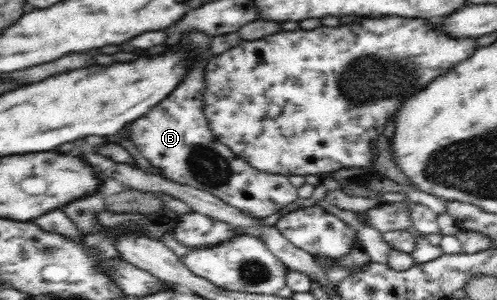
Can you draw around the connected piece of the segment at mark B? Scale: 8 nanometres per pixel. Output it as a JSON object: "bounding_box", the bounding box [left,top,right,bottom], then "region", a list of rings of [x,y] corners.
{"bounding_box":[124,29,298,218],"region":[[[194,29],[182,33],[178,41],[168,46],[171,52],[187,54],[188,72],[166,98],[142,117],[129,122],[124,130],[128,140],[140,150],[148,164],[158,170],[156,174],[166,180],[209,192],[230,206],[250,211],[258,218],[270,216],[298,198],[298,187],[289,181],[289,176],[267,174],[254,168],[214,136],[204,113],[207,67],[214,56],[210,51],[210,42],[211,35]]]}

